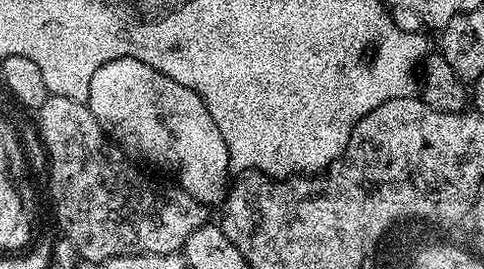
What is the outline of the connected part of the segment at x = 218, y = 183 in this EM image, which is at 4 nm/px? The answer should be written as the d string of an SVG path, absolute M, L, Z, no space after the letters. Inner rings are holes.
M119 59L102 65L102 69L94 73L93 79L90 80L90 97L87 104L105 135L133 160L145 159L146 162L153 163L158 170L169 171L176 178L173 179L175 186L190 193L190 197L194 197L199 203L223 204L230 186L226 141L222 141L222 133L218 130L218 125L214 125L210 109L206 109L202 97L198 97L194 89L178 85L178 81L166 77L166 73L142 61Z

